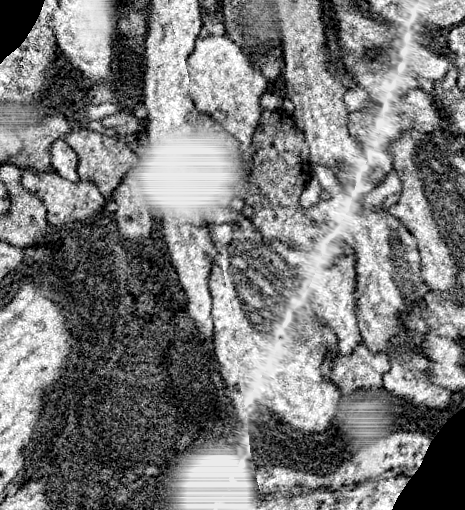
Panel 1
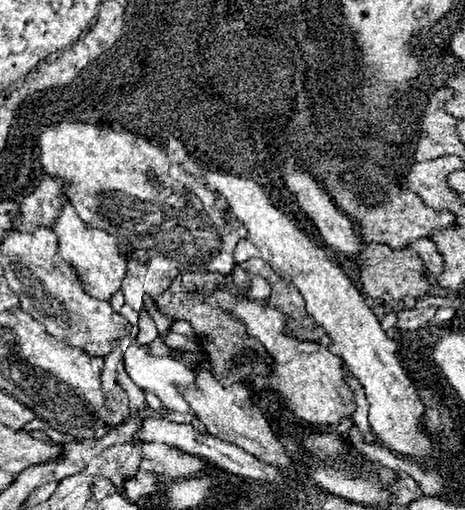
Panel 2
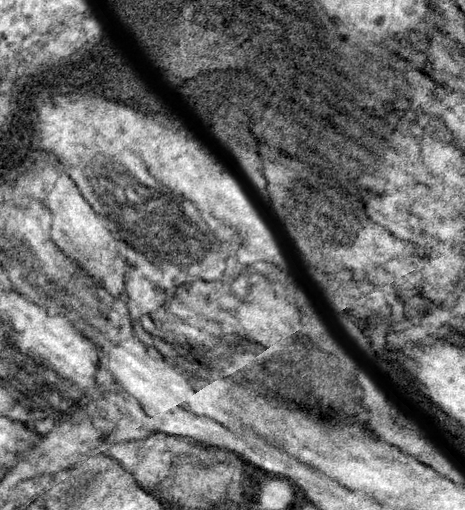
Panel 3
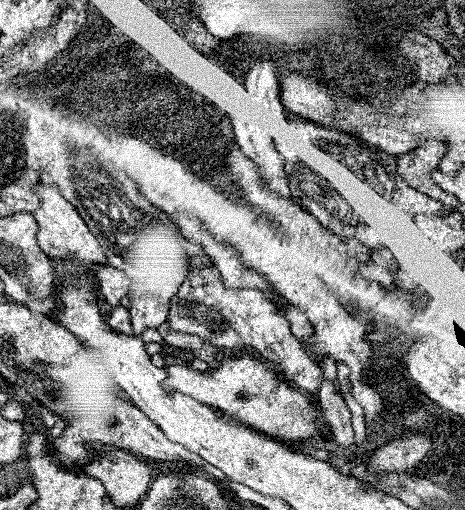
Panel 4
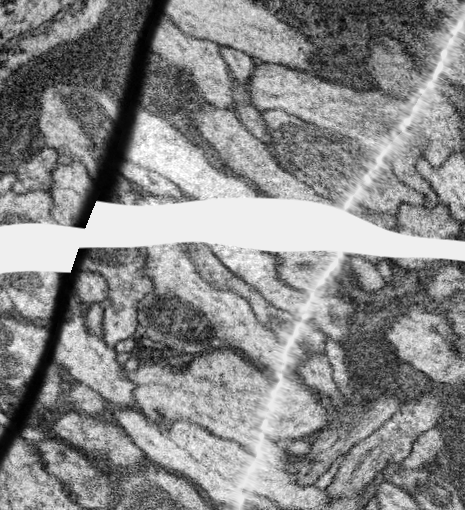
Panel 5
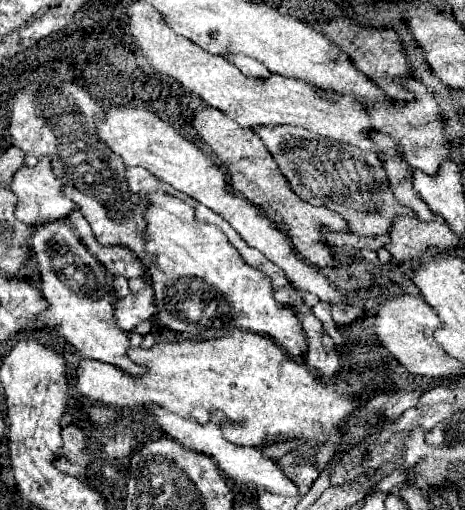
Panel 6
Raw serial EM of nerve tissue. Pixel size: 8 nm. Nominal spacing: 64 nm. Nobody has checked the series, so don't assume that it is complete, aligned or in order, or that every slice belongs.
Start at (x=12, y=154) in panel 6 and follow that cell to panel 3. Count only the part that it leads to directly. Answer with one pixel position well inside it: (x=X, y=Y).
(x=36, y=183)

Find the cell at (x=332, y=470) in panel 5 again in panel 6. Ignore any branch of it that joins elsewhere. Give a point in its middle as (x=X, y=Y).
(x=322, y=484)

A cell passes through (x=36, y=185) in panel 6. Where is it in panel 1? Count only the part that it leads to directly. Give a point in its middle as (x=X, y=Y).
(x=335, y=301)

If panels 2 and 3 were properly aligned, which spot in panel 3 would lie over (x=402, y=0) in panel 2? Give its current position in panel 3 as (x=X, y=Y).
(x=384, y=22)

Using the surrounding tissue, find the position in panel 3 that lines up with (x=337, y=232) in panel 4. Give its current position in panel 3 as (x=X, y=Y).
(x=315, y=256)

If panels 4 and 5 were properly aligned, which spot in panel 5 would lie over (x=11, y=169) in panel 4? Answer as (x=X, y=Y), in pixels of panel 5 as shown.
(x=37, y=151)

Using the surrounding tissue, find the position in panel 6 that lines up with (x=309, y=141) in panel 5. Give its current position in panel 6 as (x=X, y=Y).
(x=320, y=158)

